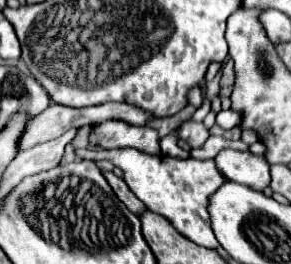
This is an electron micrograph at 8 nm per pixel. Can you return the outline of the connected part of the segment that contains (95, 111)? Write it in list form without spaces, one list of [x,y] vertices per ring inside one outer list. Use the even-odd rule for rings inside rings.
[[[119,101],[117,103],[103,103],[103,105],[95,105],[95,107],[83,107],[83,109],[71,109],[67,105],[49,103],[49,107],[43,113],[39,113],[39,117],[33,117],[29,121],[29,125],[25,127],[25,133],[19,141],[19,147],[29,149],[29,147],[35,147],[39,143],[57,139],[59,135],[63,135],[69,129],[75,129],[75,127],[81,127],[81,125],[93,125],[93,123],[107,121],[107,119],[121,119],[121,121],[127,121],[131,125],[147,125],[147,121],[155,119],[155,115],[147,113],[145,109],[139,109],[135,105],[127,105],[127,103],[119,103]]]

